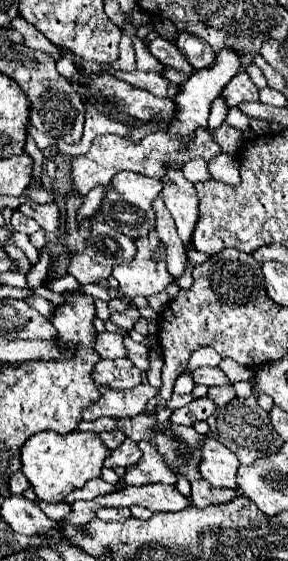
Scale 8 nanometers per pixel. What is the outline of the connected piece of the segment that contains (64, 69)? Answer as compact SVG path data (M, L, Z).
M62 57L56 61L56 69L62 76L68 78L68 80L75 80L76 74L76 64L73 59L68 57Z

